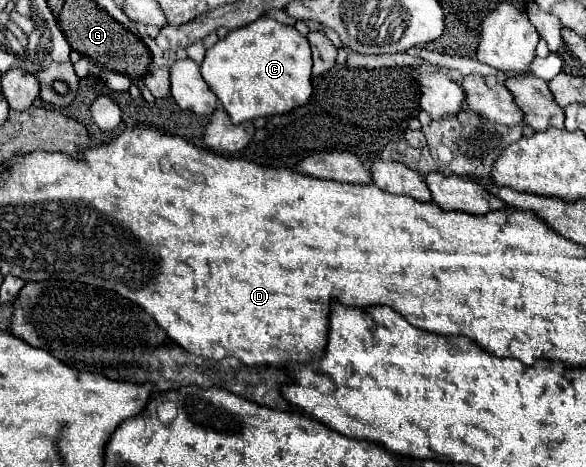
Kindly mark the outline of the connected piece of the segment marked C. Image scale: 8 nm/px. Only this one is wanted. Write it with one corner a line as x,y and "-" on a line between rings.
259,18
243,28
231,30
227,38
219,40
213,48
207,50
205,60
201,64
201,74
207,82
207,86
215,92
215,96
221,100
223,108
227,110
231,122
241,124
247,120
253,120
257,116
273,116
273,114
285,114
293,108
299,108
309,102
313,86
311,86
311,46
305,36
301,36
295,26
281,24
273,18

